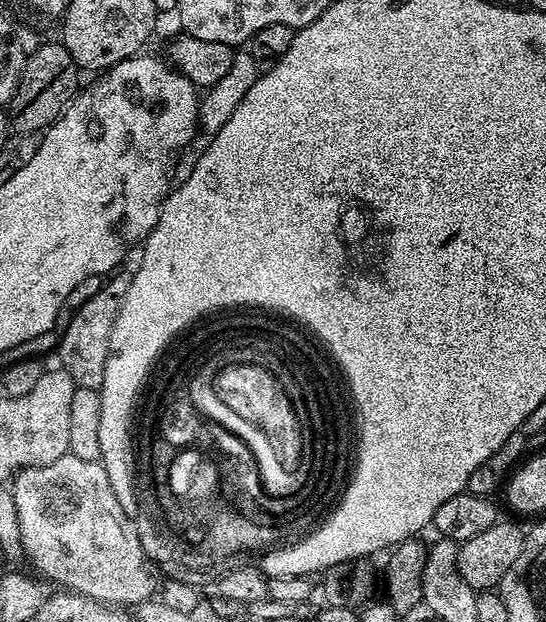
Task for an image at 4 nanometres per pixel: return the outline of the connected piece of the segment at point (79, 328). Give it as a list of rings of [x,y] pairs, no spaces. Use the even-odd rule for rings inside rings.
[[[128,271],[120,272],[110,275],[104,281],[102,288],[87,298],[87,302],[79,306],[79,310],[75,310],[66,332],[61,334],[60,344],[55,349],[56,355],[61,355],[60,367],[71,374],[78,388],[100,389],[103,382],[103,370],[109,357],[111,330],[115,326],[115,318],[121,309],[121,302],[125,299],[133,281]]]

